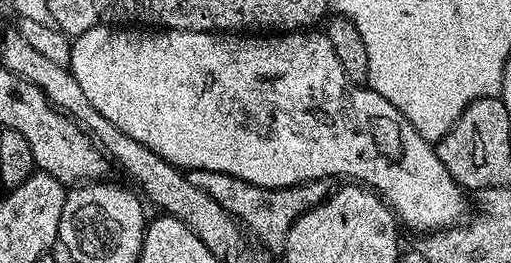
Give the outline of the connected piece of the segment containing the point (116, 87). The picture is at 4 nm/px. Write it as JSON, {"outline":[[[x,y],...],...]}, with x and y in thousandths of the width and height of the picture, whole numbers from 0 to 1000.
{"outline":[[[198,95],[155,125],[143,144],[137,175],[137,281],[157,316],[157,335],[172,361],[172,392],[211,452],[211,468],[227,468],[243,513],[258,513],[266,544],[282,544],[297,574],[319,586],[331,627],[346,627],[358,650],[397,643],[399,650],[438,650],[456,673],[477,681],[485,696],[501,696],[509,711],[526,719],[554,719],[566,703],[585,703],[597,688],[634,688],[654,673],[691,681],[732,722],[757,779],[771,802],[789,859],[810,856],[818,894],[832,894],[861,871],[877,871],[894,856],[914,821],[912,749],[914,722],[898,703],[896,684],[861,620],[855,563],[843,540],[832,536],[751,376],[746,357],[714,319],[685,308],[673,285],[673,255],[665,255],[665,224],[658,224],[658,194],[650,163],[642,163],[636,122],[630,118],[577,118],[571,125],[546,125],[542,133],[476,133],[472,125],[393,125],[391,118],[352,118],[350,110],[309,110],[288,118],[284,106],[225,103]]]}

